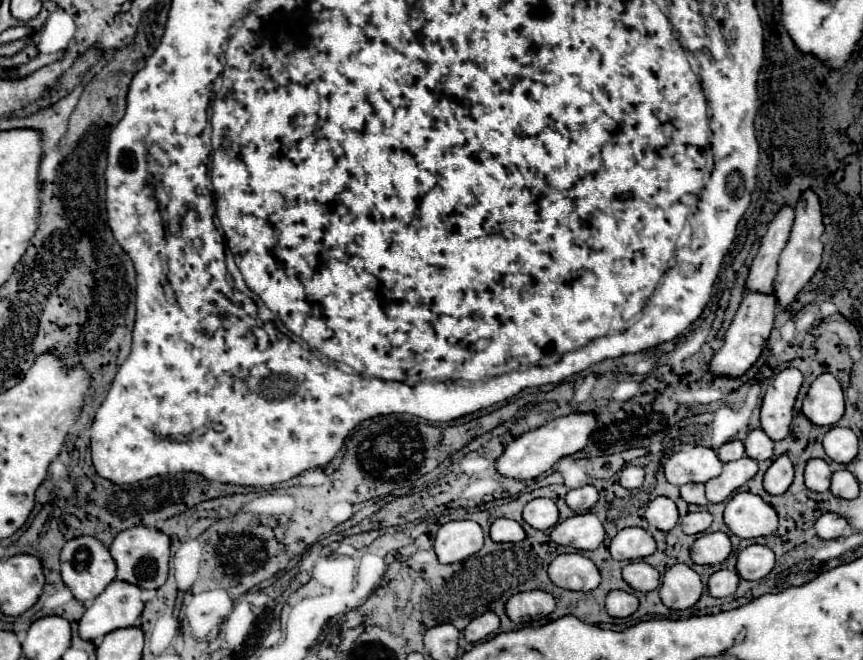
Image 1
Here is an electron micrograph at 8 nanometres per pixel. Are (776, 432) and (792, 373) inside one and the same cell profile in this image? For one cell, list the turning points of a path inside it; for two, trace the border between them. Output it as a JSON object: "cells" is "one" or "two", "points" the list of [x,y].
{"cells":"one","points":[[778,418]]}

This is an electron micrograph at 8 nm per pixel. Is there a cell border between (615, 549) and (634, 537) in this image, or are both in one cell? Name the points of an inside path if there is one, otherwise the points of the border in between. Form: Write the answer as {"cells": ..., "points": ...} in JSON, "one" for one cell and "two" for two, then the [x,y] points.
{"cells":"one","points":[[623,539]]}

